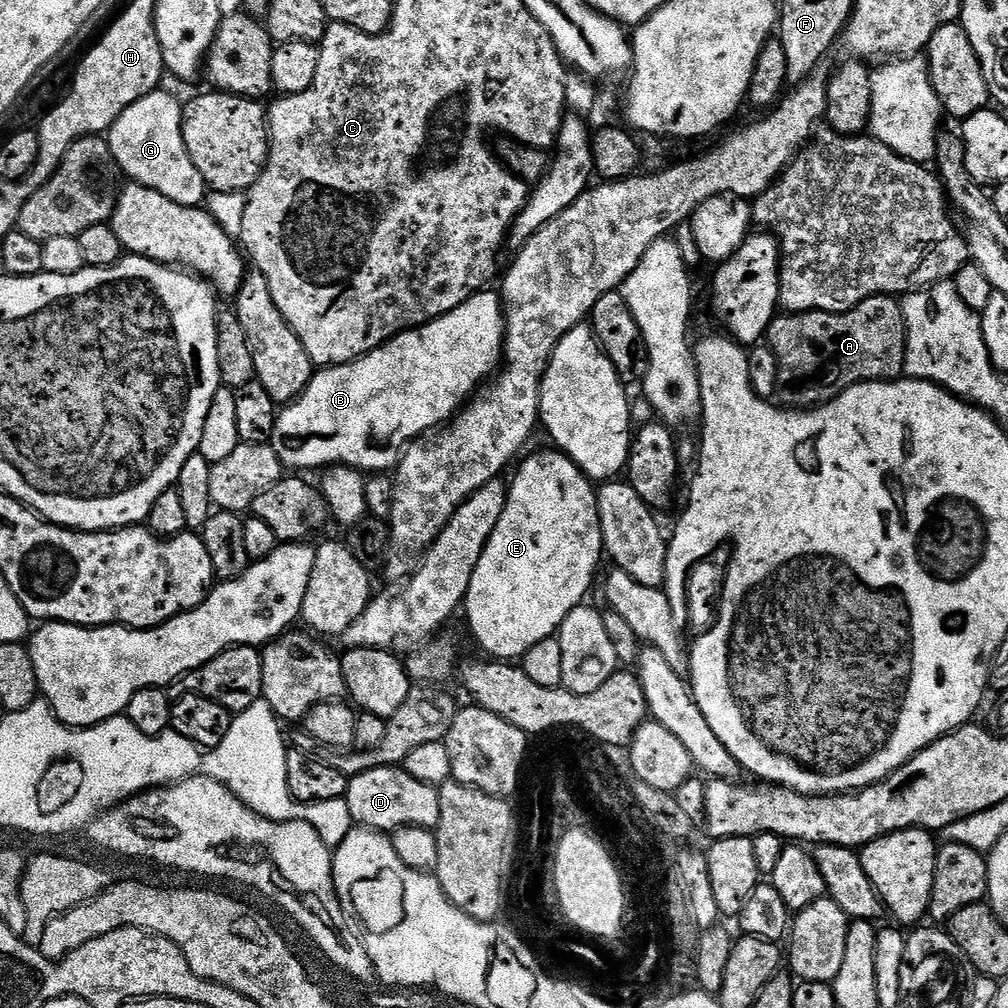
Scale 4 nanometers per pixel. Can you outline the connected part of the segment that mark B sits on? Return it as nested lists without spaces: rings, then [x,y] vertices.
[[[481,290],[477,292],[465,304],[459,304],[457,308],[452,308],[446,314],[442,314],[438,319],[432,320],[429,324],[424,324],[420,328],[412,328],[409,332],[399,332],[391,340],[387,340],[386,343],[375,348],[373,352],[367,352],[364,356],[357,358],[357,360],[351,360],[348,364],[334,364],[321,367],[313,375],[312,381],[308,383],[304,393],[296,397],[293,403],[279,409],[276,425],[274,426],[274,434],[270,443],[274,451],[278,454],[280,461],[284,463],[285,469],[321,468],[321,470],[327,470],[332,465],[344,465],[350,468],[357,468],[364,474],[388,472],[389,470],[395,469],[396,465],[400,463],[400,458],[404,455],[404,449],[413,440],[418,440],[421,436],[447,425],[455,417],[456,413],[473,399],[477,389],[501,367],[502,353],[506,348],[504,342],[504,334],[506,331],[504,305],[502,303],[501,293],[499,291],[492,291]]]

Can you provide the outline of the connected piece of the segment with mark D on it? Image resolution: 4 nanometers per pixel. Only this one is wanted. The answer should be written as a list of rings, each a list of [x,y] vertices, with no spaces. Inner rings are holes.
[[[403,767],[375,768],[351,777],[346,797],[353,821],[361,828],[392,833],[402,826],[422,826],[435,829],[440,813],[440,793],[437,785],[418,782]]]

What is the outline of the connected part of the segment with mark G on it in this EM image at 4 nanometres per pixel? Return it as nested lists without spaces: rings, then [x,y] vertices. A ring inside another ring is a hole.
[[[165,90],[151,92],[146,98],[134,102],[112,123],[106,139],[114,158],[120,163],[123,175],[129,181],[166,194],[170,202],[178,202],[187,208],[199,208],[205,202],[206,185],[198,166],[186,150],[182,134],[184,110],[181,101],[176,101]]]

